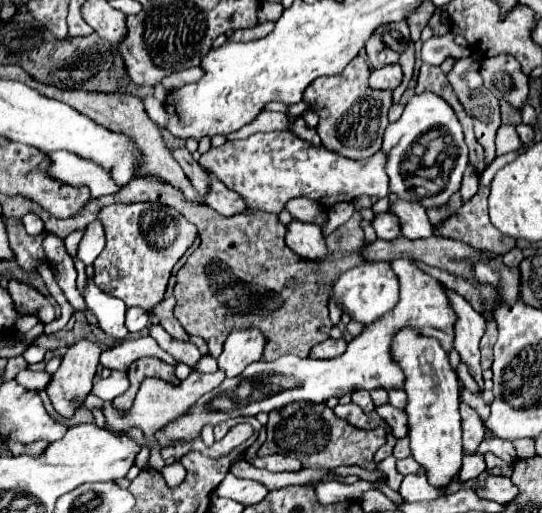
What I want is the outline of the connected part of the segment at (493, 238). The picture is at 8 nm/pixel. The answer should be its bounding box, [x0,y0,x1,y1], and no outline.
[436,185,516,255]

